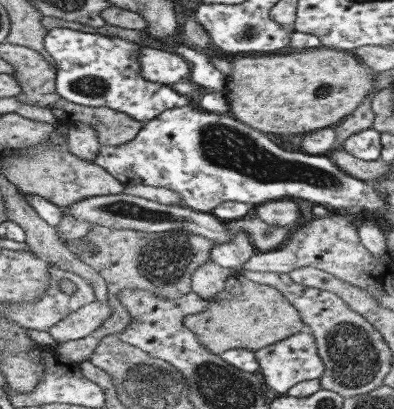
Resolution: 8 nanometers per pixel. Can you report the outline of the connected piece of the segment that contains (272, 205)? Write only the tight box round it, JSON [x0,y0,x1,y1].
[253,199,302,226]

